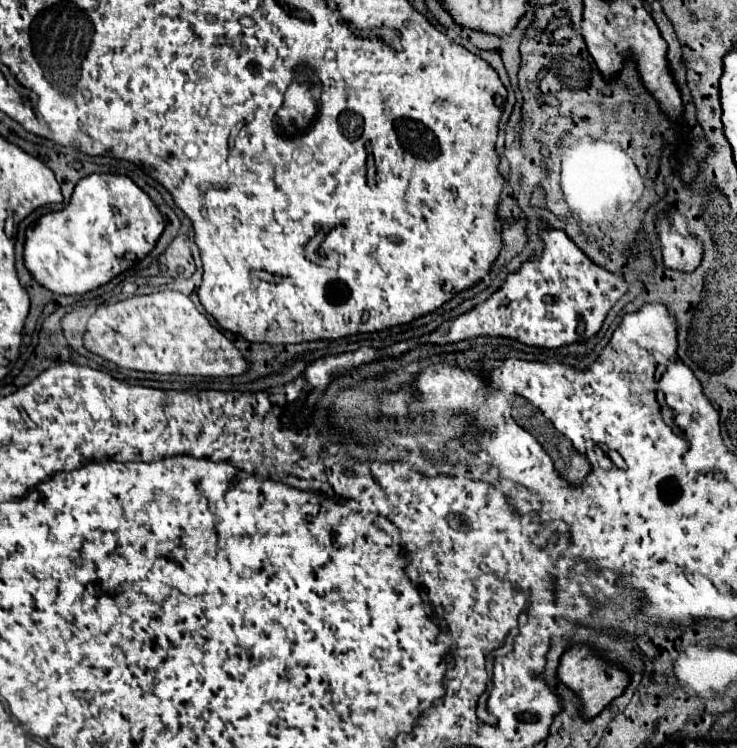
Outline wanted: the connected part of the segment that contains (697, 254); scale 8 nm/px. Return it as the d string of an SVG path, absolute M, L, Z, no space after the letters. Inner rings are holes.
M668 210L656 214L656 236L662 248L662 262L666 268L676 270L696 270L704 256L704 244L698 236L688 234L682 236L680 232L672 232Z

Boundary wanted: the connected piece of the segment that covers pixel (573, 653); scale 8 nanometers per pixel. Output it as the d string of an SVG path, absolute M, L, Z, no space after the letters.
M572 646L568 652L564 652L556 676L564 686L568 686L572 692L576 692L576 696L580 698L580 714L584 718L598 716L616 696L620 696L624 692L624 688L628 684L626 672L604 662L602 658L596 658L594 652L590 652L586 646Z

